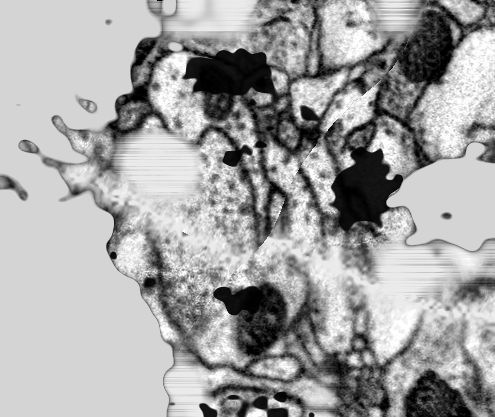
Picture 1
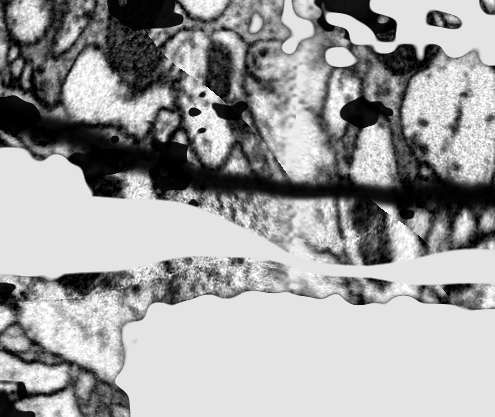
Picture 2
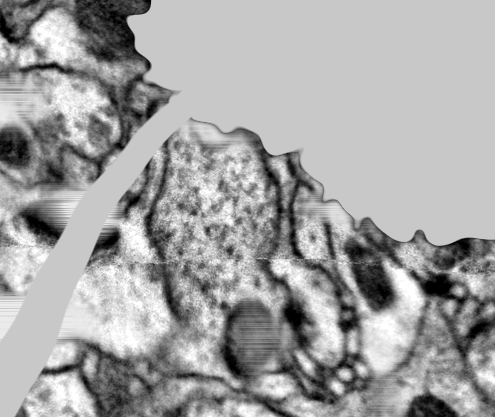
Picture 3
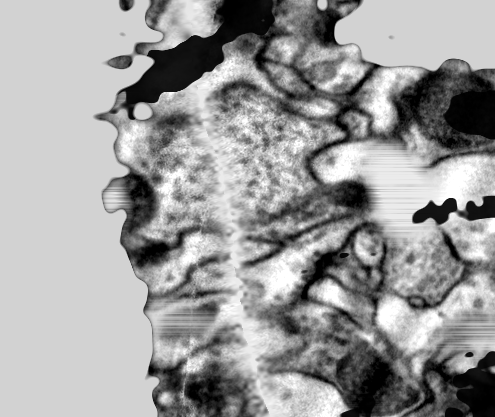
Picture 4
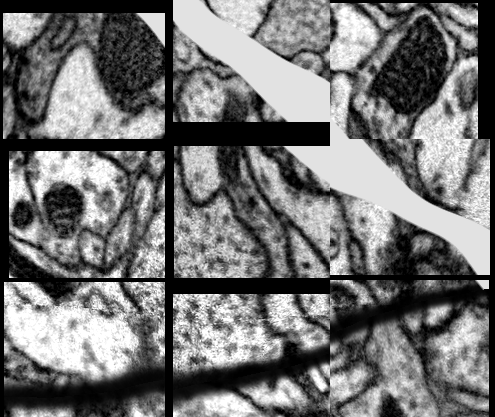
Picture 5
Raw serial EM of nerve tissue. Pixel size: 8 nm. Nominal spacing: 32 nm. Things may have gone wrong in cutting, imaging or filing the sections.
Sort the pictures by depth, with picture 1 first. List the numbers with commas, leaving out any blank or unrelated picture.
1, 3, 2, 4, 5

